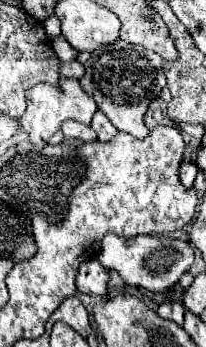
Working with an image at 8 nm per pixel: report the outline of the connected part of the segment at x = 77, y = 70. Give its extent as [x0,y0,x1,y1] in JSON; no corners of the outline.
[60,59,84,79]

